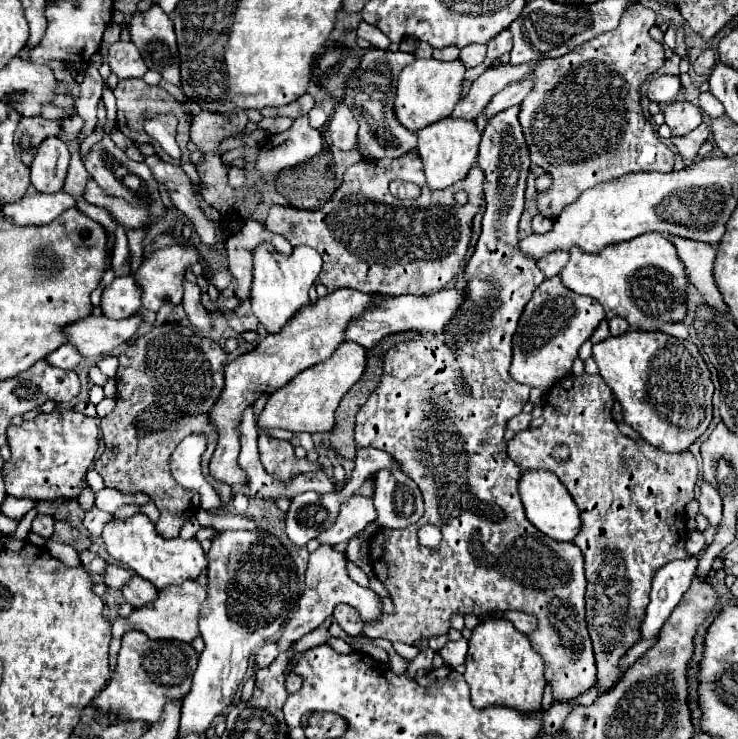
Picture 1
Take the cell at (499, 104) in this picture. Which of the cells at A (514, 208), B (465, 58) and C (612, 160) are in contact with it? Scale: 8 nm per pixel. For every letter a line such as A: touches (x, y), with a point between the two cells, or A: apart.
A: touches (504, 110)
B: apart
C: touches (528, 90)

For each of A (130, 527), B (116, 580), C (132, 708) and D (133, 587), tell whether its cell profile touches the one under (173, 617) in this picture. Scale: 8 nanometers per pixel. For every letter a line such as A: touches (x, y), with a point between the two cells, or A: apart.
A: touches (177, 584)
B: apart
C: touches (154, 638)
D: touches (148, 602)

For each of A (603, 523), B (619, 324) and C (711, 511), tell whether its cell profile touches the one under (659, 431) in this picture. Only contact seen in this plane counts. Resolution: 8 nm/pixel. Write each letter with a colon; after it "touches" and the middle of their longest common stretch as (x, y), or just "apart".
A: touches (659, 449)
B: touches (621, 334)
C: apart

